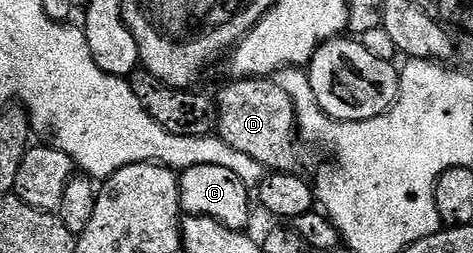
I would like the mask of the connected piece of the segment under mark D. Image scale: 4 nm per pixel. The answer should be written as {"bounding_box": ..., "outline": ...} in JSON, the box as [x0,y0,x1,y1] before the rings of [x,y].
{"bounding_box":[216,77,299,173],"outline":[[[270,77],[264,79],[236,79],[225,84],[219,95],[216,95],[216,108],[218,111],[217,138],[224,140],[232,149],[241,155],[247,155],[262,164],[263,168],[274,173],[290,173],[295,170],[298,163],[299,136],[296,134],[296,116],[294,113],[294,100],[280,85]]]}

